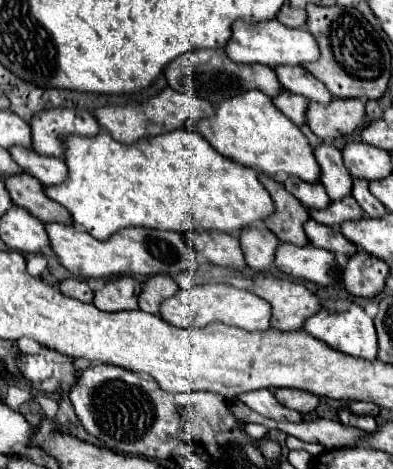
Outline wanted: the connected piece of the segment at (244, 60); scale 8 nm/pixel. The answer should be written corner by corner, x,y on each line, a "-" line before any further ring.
278,20
268,24
236,24
232,28
232,40
228,42
226,54
238,64
264,64
270,68
276,66
304,66
320,58
320,48
314,36
306,30
288,28

